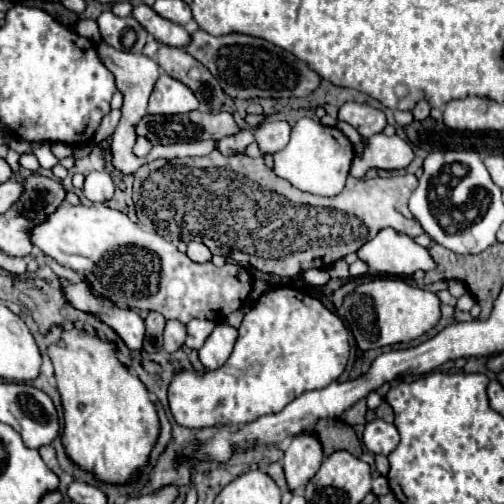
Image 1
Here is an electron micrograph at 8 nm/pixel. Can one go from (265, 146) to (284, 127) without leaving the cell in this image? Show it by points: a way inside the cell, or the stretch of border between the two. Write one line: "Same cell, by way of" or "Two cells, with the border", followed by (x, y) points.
Same cell, by way of (264, 138)

